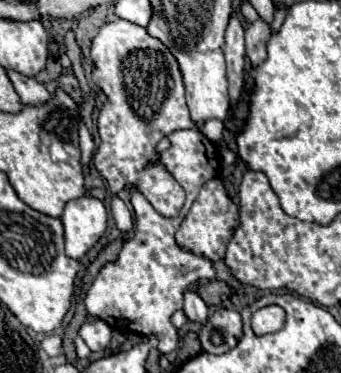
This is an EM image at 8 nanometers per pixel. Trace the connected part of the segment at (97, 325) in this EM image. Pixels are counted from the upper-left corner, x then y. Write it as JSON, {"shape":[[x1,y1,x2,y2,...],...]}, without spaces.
{"shape":[[94,320,94,322,84,322,80,326,78,334,80,334,80,338,86,342,86,346,92,352,98,352,98,350,106,350,108,348,112,330,104,320]]}

